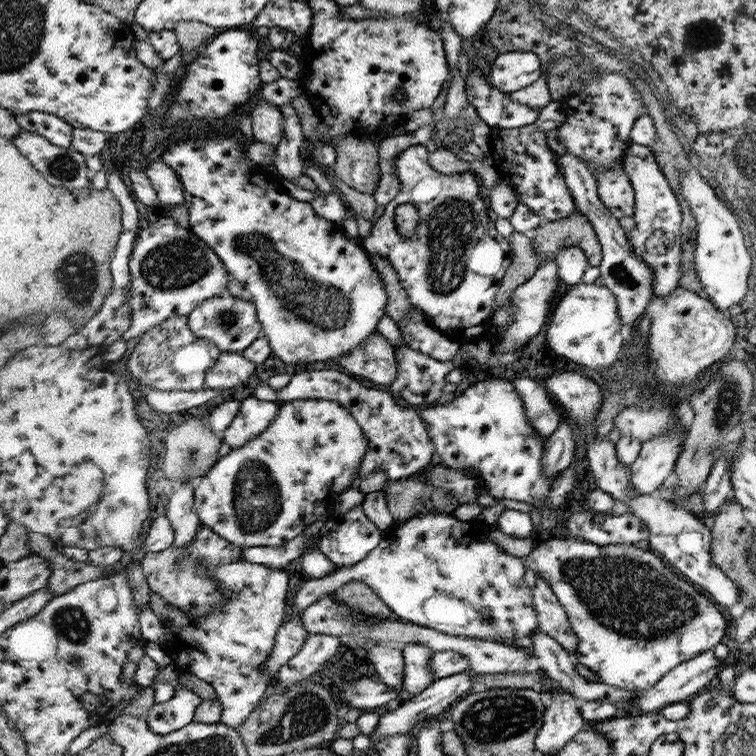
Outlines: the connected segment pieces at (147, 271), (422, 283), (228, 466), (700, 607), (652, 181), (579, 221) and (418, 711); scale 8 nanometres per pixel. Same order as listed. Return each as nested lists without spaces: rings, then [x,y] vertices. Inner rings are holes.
[[[169,216],[160,220],[156,226],[141,231],[137,238],[136,250],[131,260],[133,274],[133,289],[130,299],[132,307],[132,328],[124,334],[127,341],[144,337],[150,330],[156,329],[170,318],[181,316],[190,317],[198,307],[209,298],[221,296],[228,291],[231,272],[222,257],[192,228],[183,227],[174,217]]]
[[[424,144],[410,145],[406,150],[400,151],[395,156],[395,173],[397,174],[397,179],[401,184],[399,193],[396,195],[394,200],[385,206],[385,213],[380,217],[380,219],[378,219],[378,221],[376,221],[376,223],[373,224],[369,235],[361,240],[360,246],[368,251],[370,256],[381,256],[382,258],[387,258],[391,262],[391,265],[394,267],[394,270],[396,270],[398,278],[400,279],[412,306],[417,309],[422,308],[424,312],[428,313],[427,315],[430,322],[432,322],[435,327],[438,327],[438,329],[442,331],[442,334],[445,334],[453,341],[457,341],[459,344],[463,342],[470,343],[471,338],[480,336],[492,329],[492,324],[495,320],[494,301],[496,293],[500,290],[501,280],[506,274],[507,268],[511,263],[511,258],[513,257],[511,244],[508,244],[508,242],[506,242],[506,240],[496,232],[494,224],[490,222],[490,218],[488,218],[488,208],[486,208],[486,202],[480,198],[480,184],[478,184],[478,180],[476,180],[474,173],[466,171],[464,173],[453,173],[450,174],[450,176],[446,176],[446,174],[436,172],[436,170],[428,164],[428,150],[424,148]],[[406,203],[412,203],[414,206],[417,206],[419,210],[419,225],[417,226],[417,230],[415,230],[415,234],[409,236],[409,238],[397,234],[393,219],[394,206]]]
[[[326,399],[283,401],[270,424],[248,444],[230,450],[197,487],[197,513],[203,524],[236,546],[282,546],[314,524],[354,480],[370,448],[365,431],[339,402]]]
[[[543,536],[535,549],[524,557],[524,565],[526,569],[529,568],[537,576],[541,576],[548,582],[552,592],[557,596],[560,605],[566,611],[571,629],[579,638],[579,645],[574,657],[575,661],[582,663],[590,670],[596,672],[596,674],[599,674],[604,683],[618,686],[618,688],[633,690],[637,693],[652,688],[662,677],[671,670],[676,669],[678,665],[696,658],[706,650],[713,649],[720,642],[720,638],[724,636],[726,626],[728,626],[726,618],[716,610],[716,606],[704,594],[700,594],[694,586],[690,586],[688,582],[678,578],[670,568],[664,566],[664,562],[658,556],[648,552],[648,549],[642,552],[640,548],[634,548],[634,545],[630,544],[600,546],[598,543],[586,542],[580,538],[567,539]]]
[[[630,144],[622,158],[622,167],[635,190],[636,209],[633,214],[636,225],[627,233],[633,253],[646,261],[653,270],[653,294],[668,295],[679,286],[682,270],[682,212],[668,180],[652,155],[651,147]]]
[[[578,208],[574,209],[569,217],[563,218],[562,220],[543,222],[542,225],[536,229],[533,243],[538,253],[539,266],[547,260],[555,260],[558,251],[561,248],[569,246],[580,247],[584,251],[588,267],[600,265],[602,257],[604,256],[601,242],[599,241],[593,224]]]
[[[465,670],[446,678],[436,679],[426,690],[404,702],[395,710],[381,711],[379,723],[373,730],[373,736],[387,738],[387,736],[396,734],[408,735],[412,728],[418,728],[424,721],[435,718],[435,716],[446,715],[449,708],[465,694],[470,694],[470,690],[473,688],[473,680],[467,672],[468,670]]]

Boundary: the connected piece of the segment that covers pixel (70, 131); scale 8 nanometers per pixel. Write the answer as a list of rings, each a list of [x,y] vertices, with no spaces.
[[[30,112],[18,116],[17,119],[24,131],[43,134],[61,147],[73,147],[76,128],[64,118],[46,112]]]

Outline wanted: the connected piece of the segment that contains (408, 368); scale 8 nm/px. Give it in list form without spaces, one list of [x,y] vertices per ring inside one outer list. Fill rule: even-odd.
[[[407,345],[394,347],[398,376],[389,385],[409,407],[434,404],[442,396],[451,362],[436,360]]]

